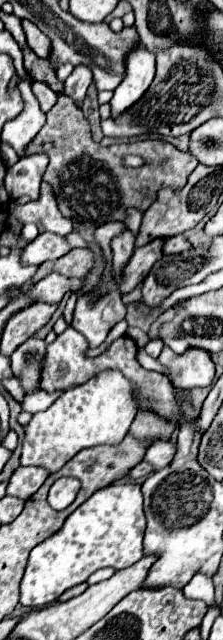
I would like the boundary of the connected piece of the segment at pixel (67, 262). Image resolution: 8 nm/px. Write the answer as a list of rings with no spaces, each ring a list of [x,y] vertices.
[[[78,248],[70,250],[70,254],[66,254],[64,258],[58,258],[58,260],[52,260],[52,262],[42,262],[38,266],[38,272],[30,280],[30,284],[36,284],[38,280],[48,276],[50,272],[60,272],[64,276],[84,278],[94,268],[94,261],[94,254],[90,250],[78,250]]]

